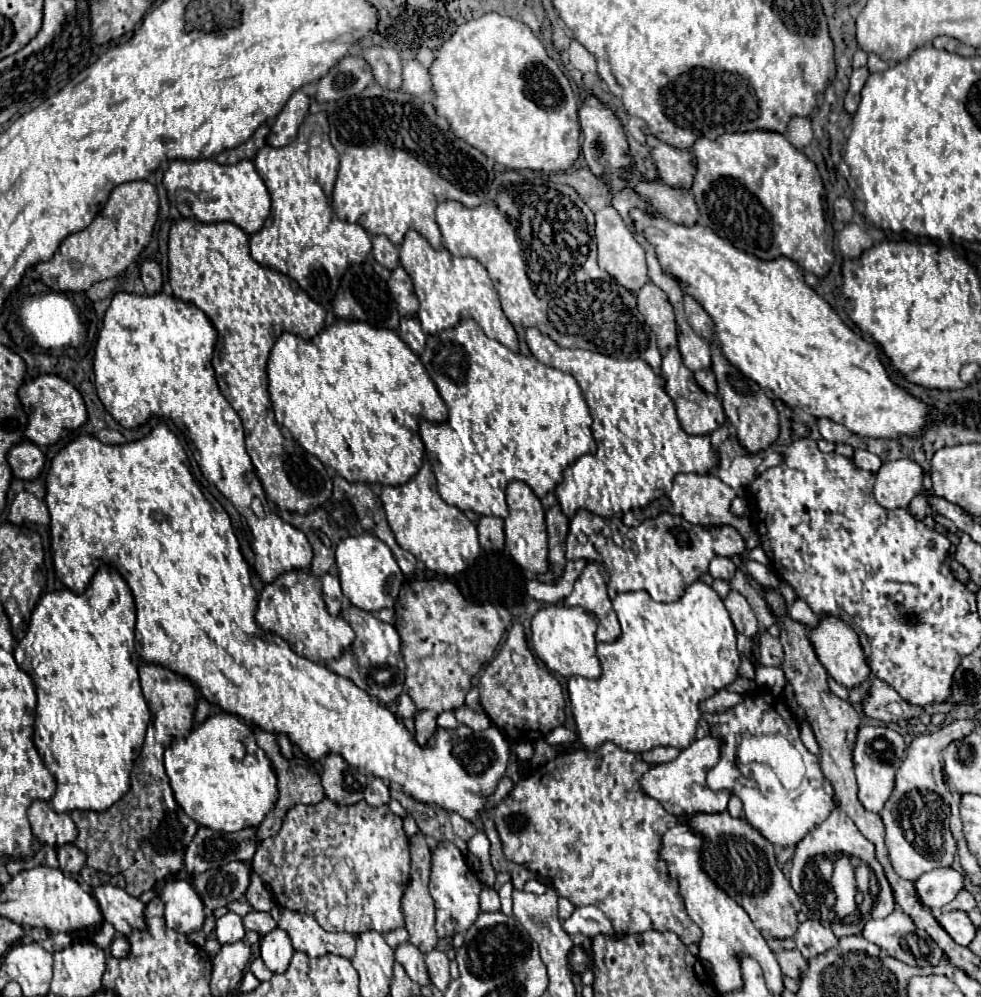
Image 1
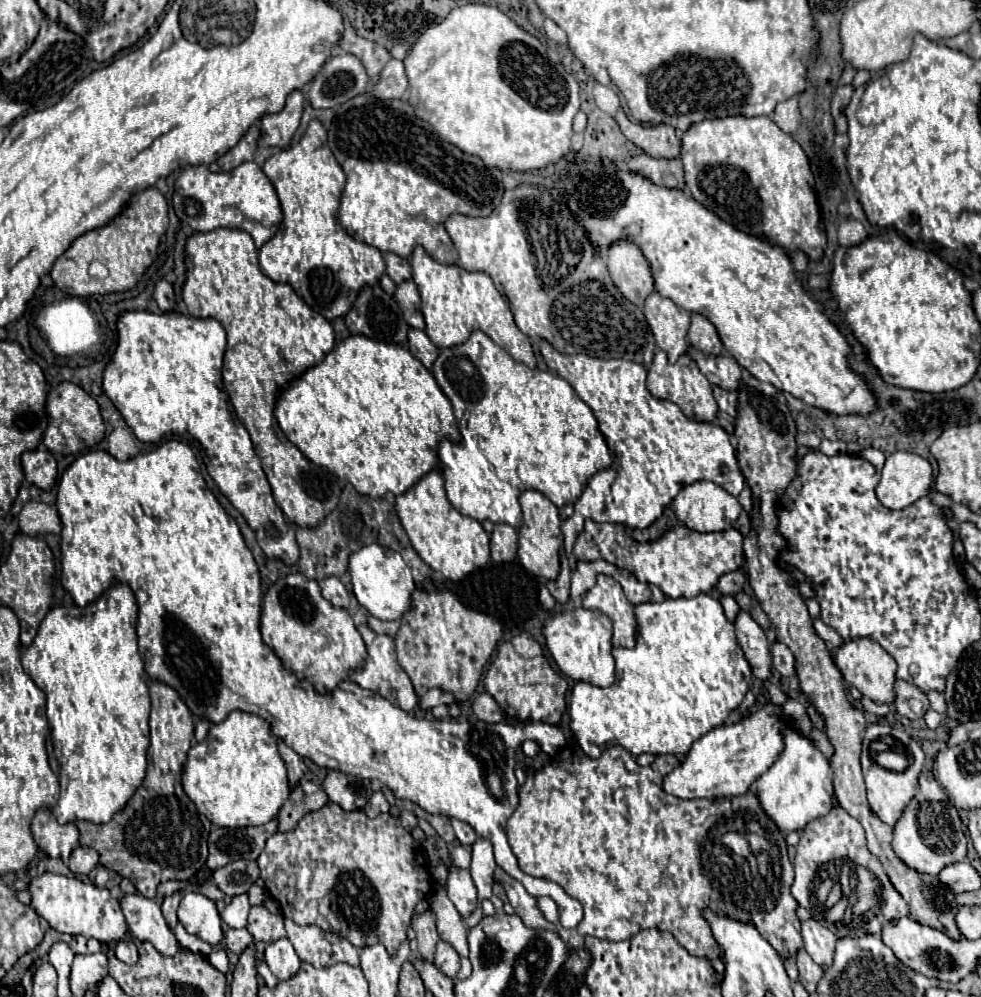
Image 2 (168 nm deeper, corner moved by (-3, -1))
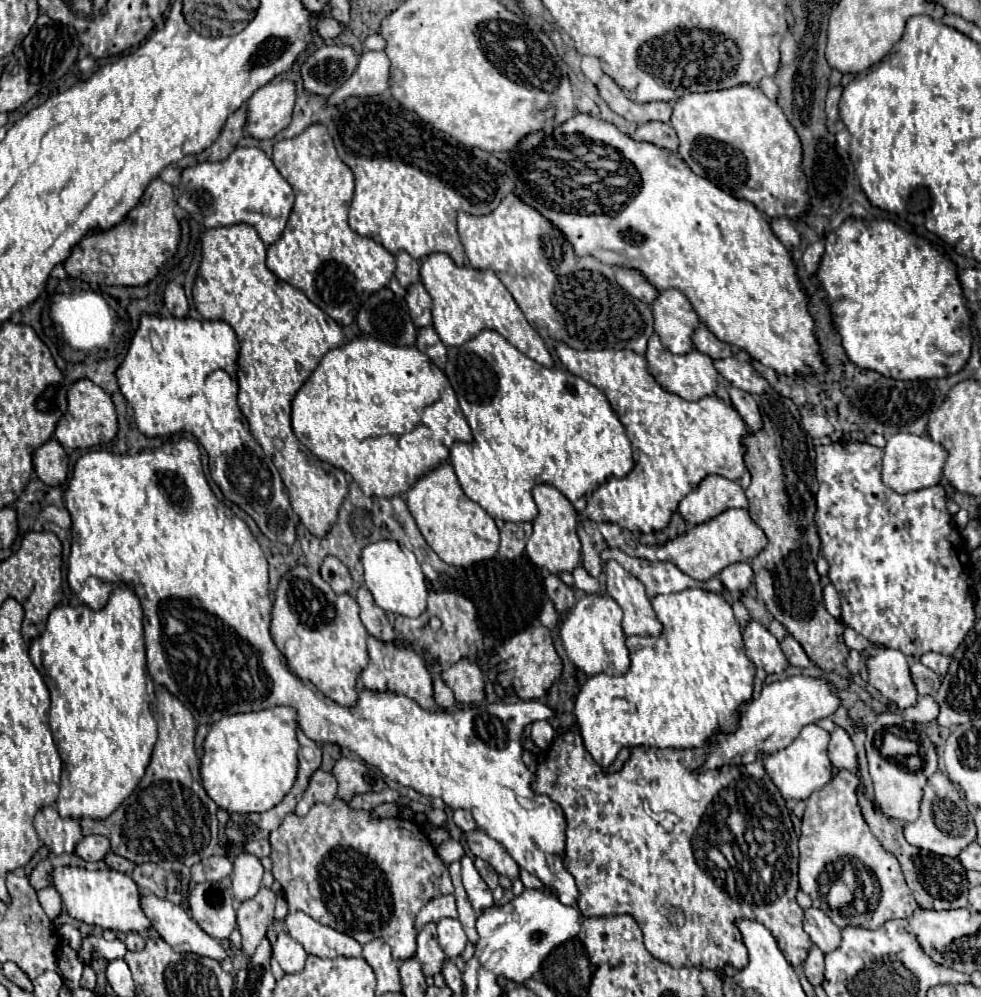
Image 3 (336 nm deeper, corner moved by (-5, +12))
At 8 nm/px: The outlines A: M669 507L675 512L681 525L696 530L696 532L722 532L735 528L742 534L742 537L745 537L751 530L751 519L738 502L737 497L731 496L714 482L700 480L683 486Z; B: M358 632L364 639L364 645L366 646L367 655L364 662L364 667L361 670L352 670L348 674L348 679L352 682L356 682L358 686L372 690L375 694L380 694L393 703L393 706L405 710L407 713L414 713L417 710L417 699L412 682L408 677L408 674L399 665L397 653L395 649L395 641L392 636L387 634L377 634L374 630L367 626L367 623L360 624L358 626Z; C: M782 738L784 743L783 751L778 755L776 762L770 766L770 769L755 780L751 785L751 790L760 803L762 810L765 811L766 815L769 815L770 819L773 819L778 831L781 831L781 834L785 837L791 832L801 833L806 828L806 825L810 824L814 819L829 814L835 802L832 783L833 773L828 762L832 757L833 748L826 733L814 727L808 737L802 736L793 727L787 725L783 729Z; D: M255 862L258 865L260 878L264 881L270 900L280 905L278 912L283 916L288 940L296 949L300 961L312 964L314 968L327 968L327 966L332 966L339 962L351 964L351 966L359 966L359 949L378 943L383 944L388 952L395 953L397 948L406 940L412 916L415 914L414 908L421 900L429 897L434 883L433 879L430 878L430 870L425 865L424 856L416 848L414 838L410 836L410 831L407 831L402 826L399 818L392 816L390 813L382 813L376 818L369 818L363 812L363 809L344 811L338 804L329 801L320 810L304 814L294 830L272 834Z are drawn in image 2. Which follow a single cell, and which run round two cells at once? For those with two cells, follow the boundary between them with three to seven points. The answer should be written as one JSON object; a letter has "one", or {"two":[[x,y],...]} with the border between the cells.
{"A":"one","B":"one","C":{"two":[[806,737],[817,748],[829,758]]},"D":{"two":[[283,917],[289,917],[298,924],[316,924],[323,929],[334,931],[358,949]]}}

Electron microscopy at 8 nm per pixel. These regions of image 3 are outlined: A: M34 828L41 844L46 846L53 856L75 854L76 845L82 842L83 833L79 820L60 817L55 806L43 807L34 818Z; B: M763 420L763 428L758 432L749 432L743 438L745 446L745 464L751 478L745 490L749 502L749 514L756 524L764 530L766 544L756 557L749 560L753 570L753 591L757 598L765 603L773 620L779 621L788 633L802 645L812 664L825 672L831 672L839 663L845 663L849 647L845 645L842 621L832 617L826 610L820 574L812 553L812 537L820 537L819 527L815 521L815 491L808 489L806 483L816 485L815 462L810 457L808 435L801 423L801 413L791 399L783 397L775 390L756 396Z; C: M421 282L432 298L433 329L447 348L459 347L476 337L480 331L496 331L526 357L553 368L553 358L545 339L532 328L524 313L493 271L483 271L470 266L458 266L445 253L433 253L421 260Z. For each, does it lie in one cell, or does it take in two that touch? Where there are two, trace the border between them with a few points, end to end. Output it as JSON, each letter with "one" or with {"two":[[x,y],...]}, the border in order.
{"A":"one","B":"one","C":"one"}

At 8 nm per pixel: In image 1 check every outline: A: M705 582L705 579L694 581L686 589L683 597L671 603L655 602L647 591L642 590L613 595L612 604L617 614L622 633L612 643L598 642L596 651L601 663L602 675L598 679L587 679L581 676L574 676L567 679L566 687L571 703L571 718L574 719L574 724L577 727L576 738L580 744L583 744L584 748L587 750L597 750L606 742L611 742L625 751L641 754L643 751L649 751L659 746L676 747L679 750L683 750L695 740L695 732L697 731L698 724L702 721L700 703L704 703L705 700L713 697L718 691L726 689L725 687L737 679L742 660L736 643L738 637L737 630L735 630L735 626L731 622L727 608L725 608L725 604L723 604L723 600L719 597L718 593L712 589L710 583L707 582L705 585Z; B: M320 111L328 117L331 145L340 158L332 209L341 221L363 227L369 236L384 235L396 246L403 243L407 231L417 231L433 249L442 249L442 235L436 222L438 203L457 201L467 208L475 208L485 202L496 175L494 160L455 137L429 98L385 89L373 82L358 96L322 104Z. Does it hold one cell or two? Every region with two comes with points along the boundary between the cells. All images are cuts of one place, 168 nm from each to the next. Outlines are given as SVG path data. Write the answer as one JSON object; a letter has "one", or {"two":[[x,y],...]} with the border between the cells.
{"A":"one","B":"one"}

